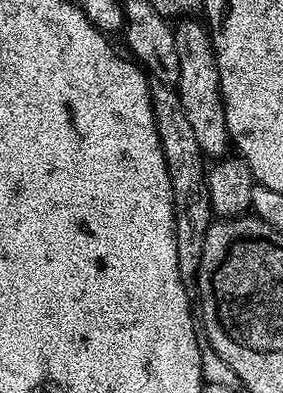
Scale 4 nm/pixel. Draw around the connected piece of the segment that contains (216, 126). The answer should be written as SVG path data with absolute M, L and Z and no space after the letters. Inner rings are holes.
M183 17L174 24L179 76L173 87L179 93L181 109L185 109L185 117L189 120L193 134L197 137L197 145L201 145L204 156L223 157L229 151L229 136L225 125L223 98L219 92L219 70L208 28L197 20L195 17Z

